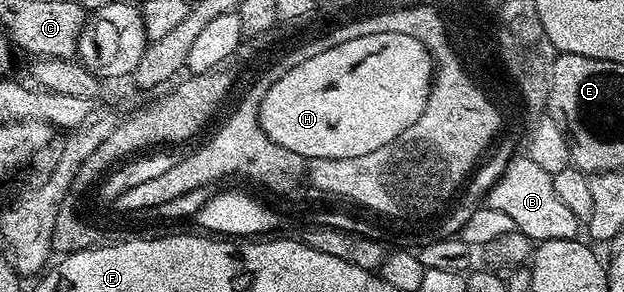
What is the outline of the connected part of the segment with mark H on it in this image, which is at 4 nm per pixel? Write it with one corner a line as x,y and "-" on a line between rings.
406,33
359,35
359,39
347,39
347,43
339,43
335,47
331,47
327,51
323,51
303,63
299,63
299,67
295,67
283,74
268,89
265,97
261,100
261,108
259,110
261,128
264,129
266,135
272,141
279,143
287,151
295,151
306,159
316,159
318,157
323,159
351,159
359,155
367,155
367,151
375,151
375,147
383,147
383,143
391,143
391,139
395,139
400,133
407,131
407,127
411,127
411,123
415,123
415,119
419,119
419,115
423,115
434,80
435,66
433,58
429,50
425,48
425,44
419,39
415,39

